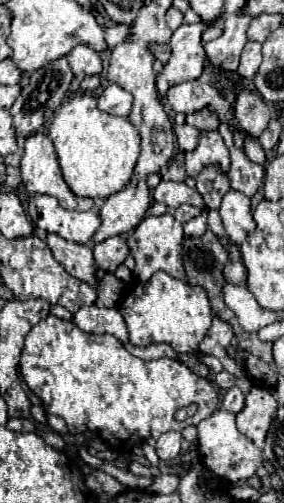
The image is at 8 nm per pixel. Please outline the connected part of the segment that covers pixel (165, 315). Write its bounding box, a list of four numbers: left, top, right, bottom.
[119,271,213,355]

